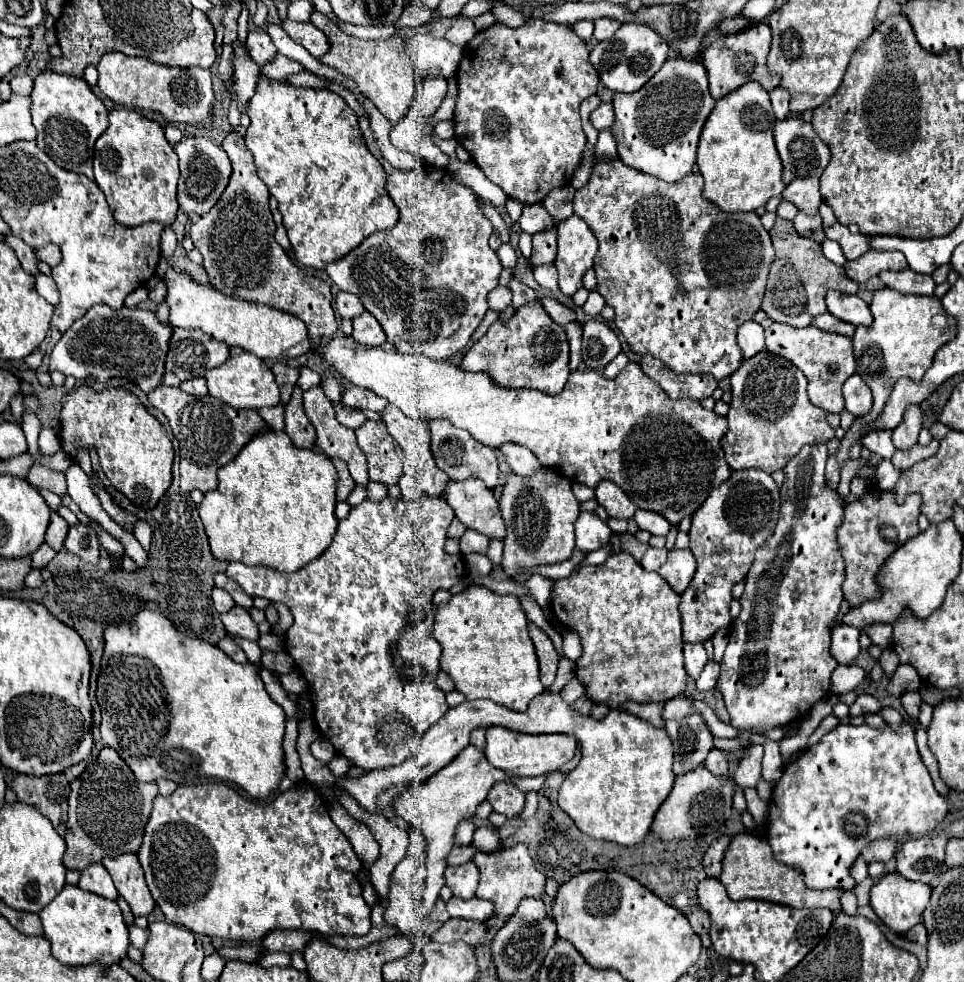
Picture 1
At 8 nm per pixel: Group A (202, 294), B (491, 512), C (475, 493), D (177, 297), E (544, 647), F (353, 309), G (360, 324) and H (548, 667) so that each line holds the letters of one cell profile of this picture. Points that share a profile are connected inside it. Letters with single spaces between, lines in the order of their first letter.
A D
B C
E H
F
G

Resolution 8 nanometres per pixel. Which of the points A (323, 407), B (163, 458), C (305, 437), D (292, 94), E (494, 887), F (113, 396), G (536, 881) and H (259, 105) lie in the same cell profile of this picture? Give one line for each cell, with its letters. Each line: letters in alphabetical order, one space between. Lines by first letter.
A
B F
C
D H
E G

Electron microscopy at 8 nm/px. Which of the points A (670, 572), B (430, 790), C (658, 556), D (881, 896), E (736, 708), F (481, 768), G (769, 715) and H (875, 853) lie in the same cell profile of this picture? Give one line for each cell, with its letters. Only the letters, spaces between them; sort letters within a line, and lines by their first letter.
A
B F
C
D
E G
H

